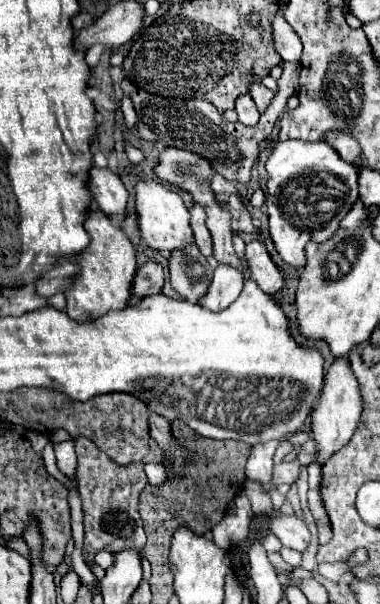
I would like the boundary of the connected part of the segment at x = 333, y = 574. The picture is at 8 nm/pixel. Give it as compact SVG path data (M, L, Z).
M319 564L319 574L329 580L337 580L347 570L347 564Z

